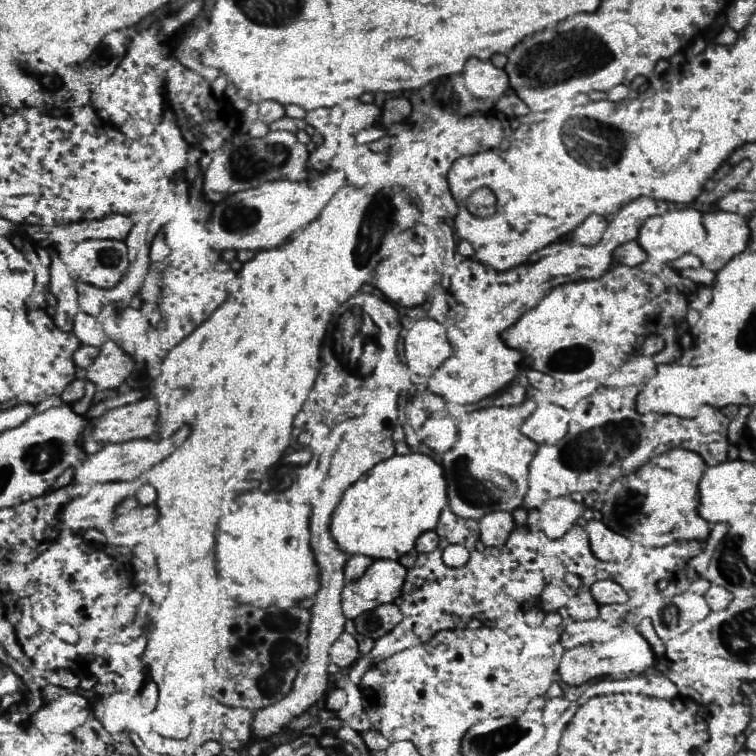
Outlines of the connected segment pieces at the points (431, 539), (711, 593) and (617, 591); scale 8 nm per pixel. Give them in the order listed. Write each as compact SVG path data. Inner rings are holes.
M433 530L423 532L423 534L417 538L417 542L415 542L415 552L417 552L417 554L421 554L421 552L431 552L431 550L437 548L437 544L439 544L439 536L437 536Z
M711 586L705 592L705 600L711 606L711 610L723 610L731 602L731 598L733 598L733 594L723 586Z
M597 580L591 588L589 588L593 600L601 606L601 604L625 604L627 602L627 594L625 590L611 580Z

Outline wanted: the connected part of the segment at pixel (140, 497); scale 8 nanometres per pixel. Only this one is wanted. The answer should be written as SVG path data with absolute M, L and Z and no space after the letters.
M141 484L135 492L135 498L141 506L149 506L155 502L155 488L151 484Z

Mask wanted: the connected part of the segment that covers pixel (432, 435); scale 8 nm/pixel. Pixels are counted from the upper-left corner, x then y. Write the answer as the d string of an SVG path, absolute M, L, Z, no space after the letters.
M443 414L429 416L423 422L421 430L423 430L423 444L437 454L447 452L457 438L457 422L451 416Z

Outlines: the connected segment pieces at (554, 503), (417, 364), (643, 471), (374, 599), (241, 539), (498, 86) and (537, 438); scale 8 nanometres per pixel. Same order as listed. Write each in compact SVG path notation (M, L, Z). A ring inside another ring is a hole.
M551 498L539 508L539 530L547 538L561 538L583 512L585 506L571 498Z
M433 318L417 320L403 336L405 360L409 370L429 376L445 358L451 356L451 344L445 328Z
M671 448L653 456L637 472L611 482L601 510L603 522L613 530L625 532L625 538L641 546L665 546L677 540L703 540L709 534L709 526L695 510L697 486L703 468L703 458L685 448Z
M373 560L365 574L349 582L341 592L341 610L345 618L355 620L359 614L393 602L403 588L407 570L399 562Z
M245 492L239 496L239 504L231 506L219 520L217 530L217 572L221 582L229 580L239 586L237 600L253 606L279 606L291 608L303 598L315 596L319 590L319 568L309 548L309 514L311 508L299 502L273 502L271 492Z
M469 58L463 68L467 90L477 98L499 98L507 90L507 74L489 60Z
M541 404L523 424L521 434L537 444L557 444L569 426L569 412L557 404Z

